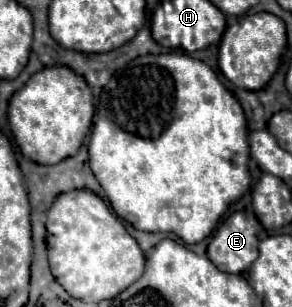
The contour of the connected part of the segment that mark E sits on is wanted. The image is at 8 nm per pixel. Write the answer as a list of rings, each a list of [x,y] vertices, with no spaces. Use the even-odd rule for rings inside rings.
[[[237,211],[215,231],[207,257],[225,273],[241,273],[258,257],[258,231],[261,225],[254,213]]]

